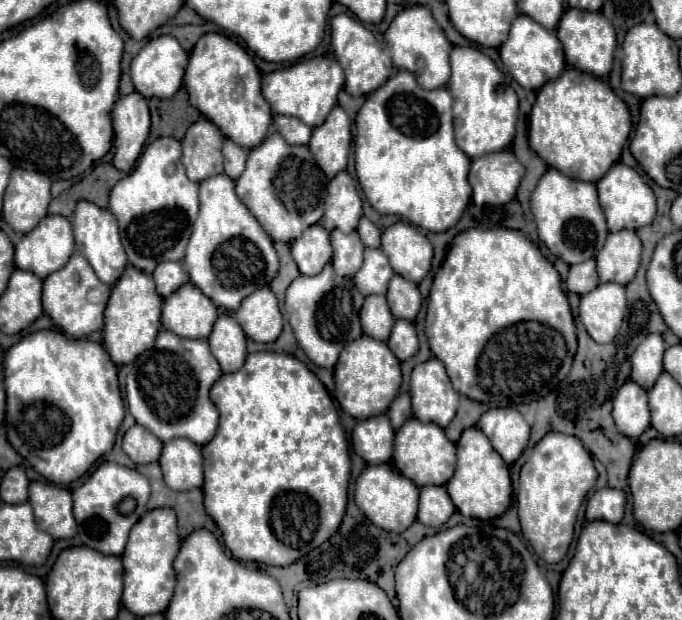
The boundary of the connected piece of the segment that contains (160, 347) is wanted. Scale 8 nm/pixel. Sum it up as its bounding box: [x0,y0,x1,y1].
[127,330,221,446]

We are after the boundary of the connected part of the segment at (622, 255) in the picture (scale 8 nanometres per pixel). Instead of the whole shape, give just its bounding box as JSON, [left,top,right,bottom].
[597,232,641,284]

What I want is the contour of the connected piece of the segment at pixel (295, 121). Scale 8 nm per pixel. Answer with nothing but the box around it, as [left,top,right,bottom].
[273,116,311,144]

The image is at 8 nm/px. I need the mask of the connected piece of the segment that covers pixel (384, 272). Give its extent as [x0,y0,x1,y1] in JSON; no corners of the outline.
[353,248,393,296]

